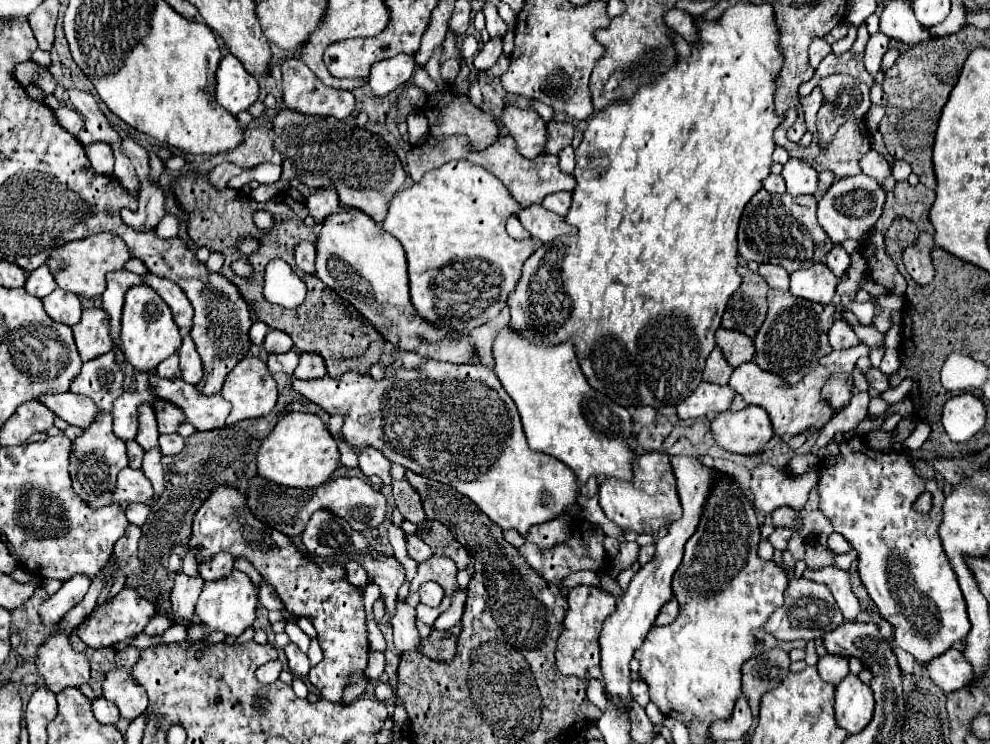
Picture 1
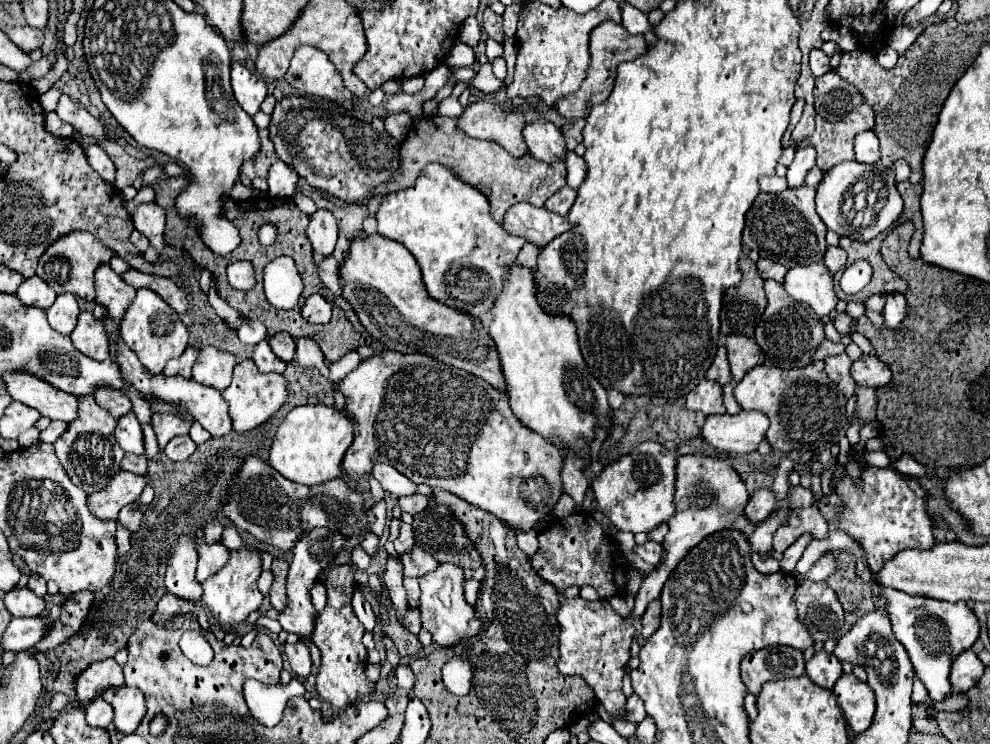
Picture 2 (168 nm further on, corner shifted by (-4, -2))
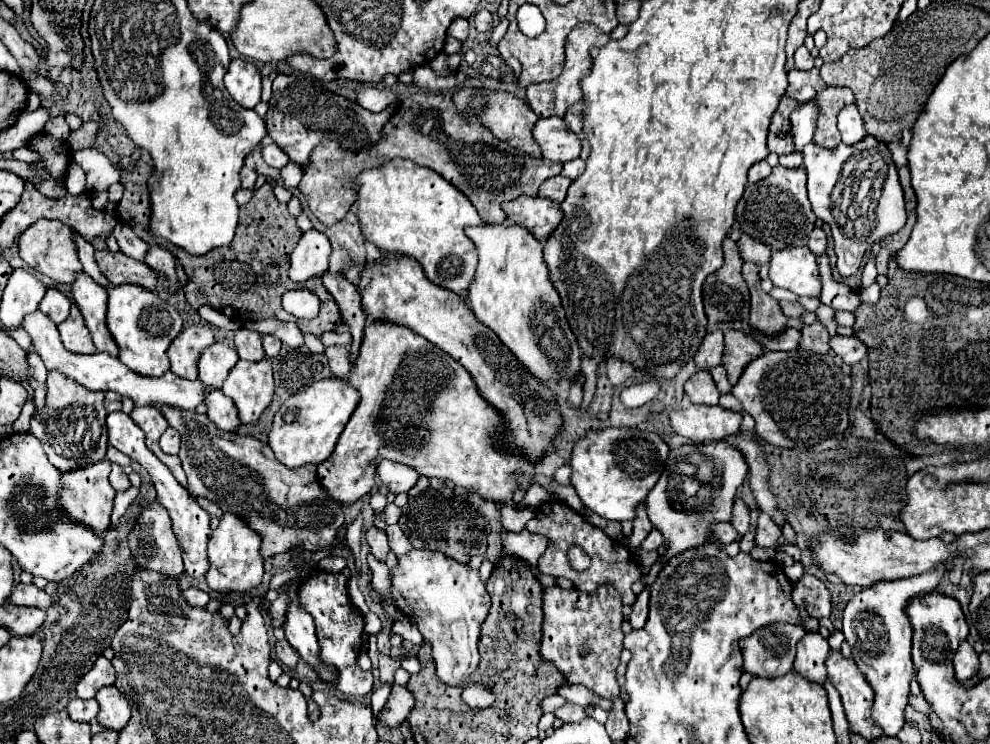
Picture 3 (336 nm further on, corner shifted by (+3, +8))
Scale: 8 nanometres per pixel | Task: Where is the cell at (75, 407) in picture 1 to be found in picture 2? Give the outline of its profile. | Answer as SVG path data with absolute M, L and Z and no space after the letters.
M4 375L6 387L14 401L20 401L28 407L38 409L44 417L74 421L78 417L78 399L74 395L56 391L52 385L42 379L34 379L32 375Z

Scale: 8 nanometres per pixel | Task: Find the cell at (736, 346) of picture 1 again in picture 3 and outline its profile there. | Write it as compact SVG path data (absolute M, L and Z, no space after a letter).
M725 331L725 355L723 355L723 367L727 369L727 377L731 385L737 385L741 371L759 355L763 353L761 343L743 331Z

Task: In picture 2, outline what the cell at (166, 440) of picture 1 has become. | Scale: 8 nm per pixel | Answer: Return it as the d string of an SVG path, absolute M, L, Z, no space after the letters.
M190 435L174 437L174 439L170 439L168 445L164 447L166 457L172 459L172 461L186 461L194 451L196 451L196 443L190 439Z

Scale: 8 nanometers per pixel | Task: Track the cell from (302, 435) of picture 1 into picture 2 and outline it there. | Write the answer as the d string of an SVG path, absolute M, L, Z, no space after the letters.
M302 405L292 409L284 423L278 427L268 463L286 479L300 485L318 485L332 481L340 475L340 463L348 447L352 445L354 427L352 421L326 405Z

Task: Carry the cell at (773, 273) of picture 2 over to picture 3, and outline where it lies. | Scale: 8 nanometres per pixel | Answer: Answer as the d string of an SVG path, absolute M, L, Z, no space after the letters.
M741 233L739 241L737 241L737 247L739 247L739 253L741 253L743 261L753 261L757 265L767 265L769 263L771 249L761 241L755 241L747 233Z

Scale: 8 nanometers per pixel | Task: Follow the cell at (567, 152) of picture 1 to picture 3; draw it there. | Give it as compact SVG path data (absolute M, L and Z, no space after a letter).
M577 157L575 161L569 161L569 163L565 163L565 165L563 165L561 175L569 177L569 179L575 179L575 177L579 177L583 171L585 171L585 161Z

